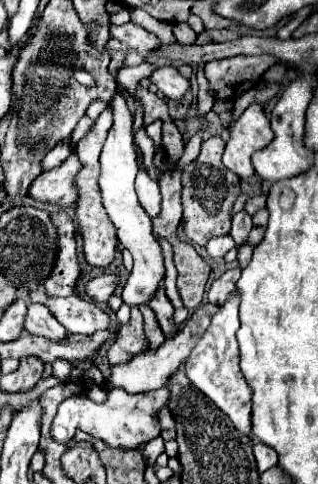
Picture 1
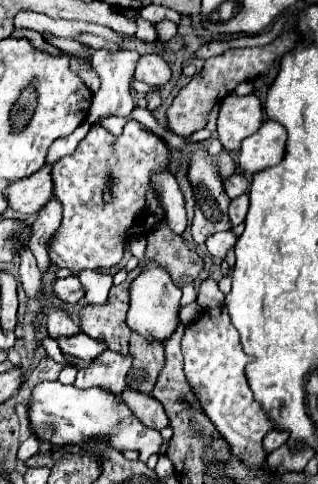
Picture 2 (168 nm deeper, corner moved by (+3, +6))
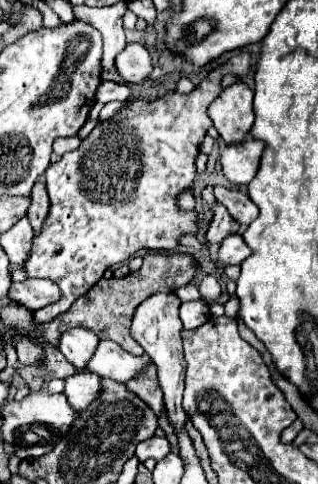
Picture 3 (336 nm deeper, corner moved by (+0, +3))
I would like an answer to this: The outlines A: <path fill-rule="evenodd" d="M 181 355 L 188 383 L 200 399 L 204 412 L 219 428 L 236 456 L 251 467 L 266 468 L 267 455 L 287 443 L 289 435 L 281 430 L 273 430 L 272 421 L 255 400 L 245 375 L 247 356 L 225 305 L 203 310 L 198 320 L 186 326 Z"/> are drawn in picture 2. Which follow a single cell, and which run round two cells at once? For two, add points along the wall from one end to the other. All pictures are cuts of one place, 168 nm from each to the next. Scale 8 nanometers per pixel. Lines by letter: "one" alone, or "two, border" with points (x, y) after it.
A: two, border (272, 430), (261, 440), (261, 446), (267, 454)

